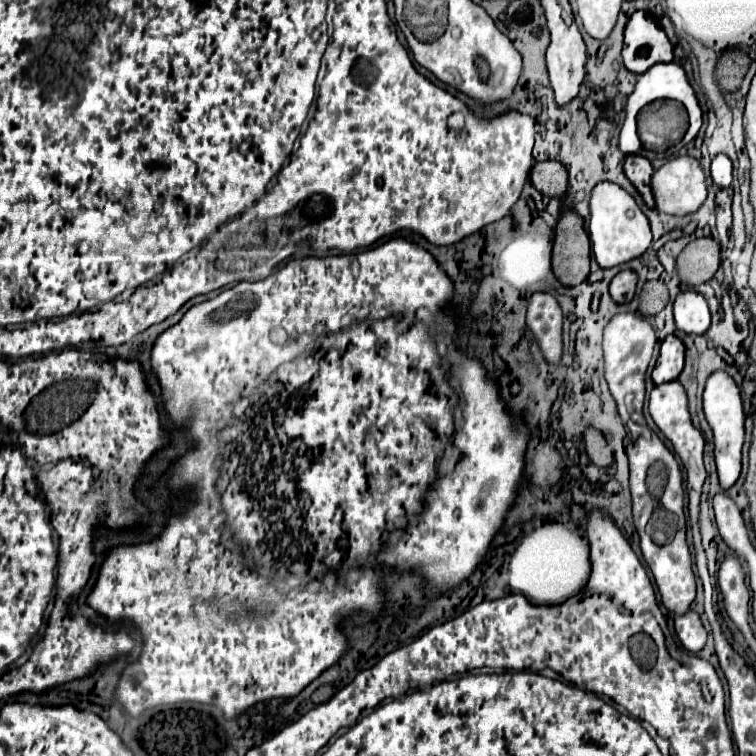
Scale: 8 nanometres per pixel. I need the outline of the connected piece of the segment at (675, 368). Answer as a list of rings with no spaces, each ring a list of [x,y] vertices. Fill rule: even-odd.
[[[671,334],[661,344],[661,354],[657,360],[657,366],[653,370],[653,382],[665,384],[671,380],[677,380],[683,370],[683,358],[685,358],[685,346],[683,342]]]

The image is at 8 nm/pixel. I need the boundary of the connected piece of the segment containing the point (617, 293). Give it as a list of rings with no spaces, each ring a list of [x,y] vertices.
[[[623,270],[611,280],[609,292],[617,304],[625,304],[633,300],[635,288],[637,288],[637,274],[633,270]]]

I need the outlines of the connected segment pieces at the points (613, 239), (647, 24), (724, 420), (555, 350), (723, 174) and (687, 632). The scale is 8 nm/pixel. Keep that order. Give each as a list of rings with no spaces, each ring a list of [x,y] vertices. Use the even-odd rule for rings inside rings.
[[[599,182],[591,194],[591,220],[589,238],[595,260],[601,268],[613,268],[633,258],[639,258],[651,246],[651,228],[647,216],[641,212],[633,196],[621,186],[611,182]]]
[[[637,10],[625,28],[623,62],[629,72],[643,74],[649,66],[673,60],[673,46],[653,16]]]
[[[717,370],[707,378],[707,386],[703,392],[703,410],[709,426],[713,428],[715,436],[715,462],[717,462],[717,474],[721,488],[727,490],[731,488],[739,474],[741,474],[741,448],[745,442],[745,412],[743,412],[743,400],[741,400],[741,390],[737,388],[733,376],[725,370]]]
[[[545,292],[533,294],[527,308],[527,328],[535,334],[545,360],[551,364],[557,364],[563,352],[561,326],[563,314],[557,300]]]
[[[719,154],[711,162],[711,176],[715,186],[727,188],[731,184],[731,160],[725,154]]]
[[[693,610],[675,618],[675,632],[677,632],[683,648],[693,654],[697,654],[707,642],[707,630],[705,630],[699,614]]]

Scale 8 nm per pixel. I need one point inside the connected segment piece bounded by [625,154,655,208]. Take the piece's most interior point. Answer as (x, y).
(638, 169)

